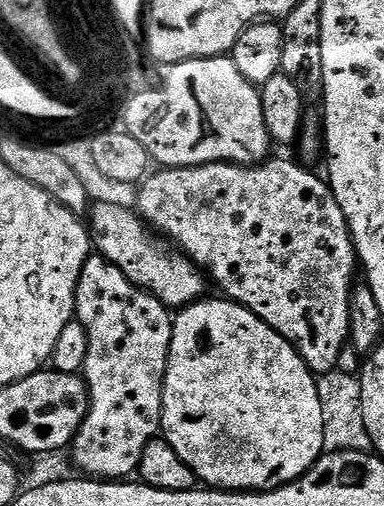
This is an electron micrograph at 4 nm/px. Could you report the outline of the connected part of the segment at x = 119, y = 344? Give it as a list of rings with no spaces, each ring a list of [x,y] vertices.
[[[90,256],[83,264],[83,272],[79,276],[79,284],[75,292],[75,318],[83,324],[87,330],[87,360],[83,377],[86,386],[89,388],[89,411],[71,443],[73,450],[73,462],[78,466],[80,473],[85,476],[100,476],[105,480],[125,480],[136,475],[140,468],[140,458],[144,454],[150,441],[156,439],[161,434],[161,409],[163,408],[163,388],[165,387],[165,373],[169,363],[169,353],[171,352],[171,336],[173,335],[173,319],[170,307],[164,306],[153,294],[147,290],[141,290],[115,264],[111,264],[106,258],[100,256]]]

